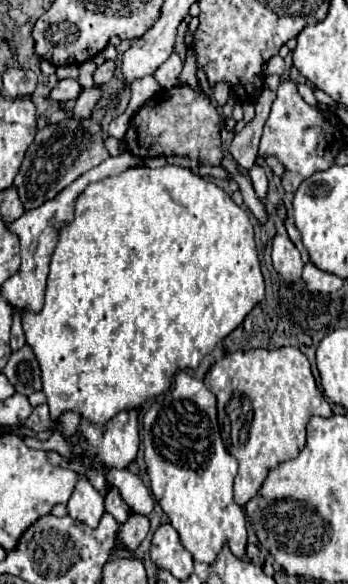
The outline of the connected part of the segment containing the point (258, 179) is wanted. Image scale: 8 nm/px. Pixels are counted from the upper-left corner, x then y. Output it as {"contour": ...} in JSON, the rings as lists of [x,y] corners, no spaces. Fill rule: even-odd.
{"contour":[[[253,164],[253,168],[249,170],[249,176],[253,180],[253,188],[257,192],[257,198],[265,200],[265,196],[267,196],[267,174],[265,174],[263,166],[261,164]]]}

